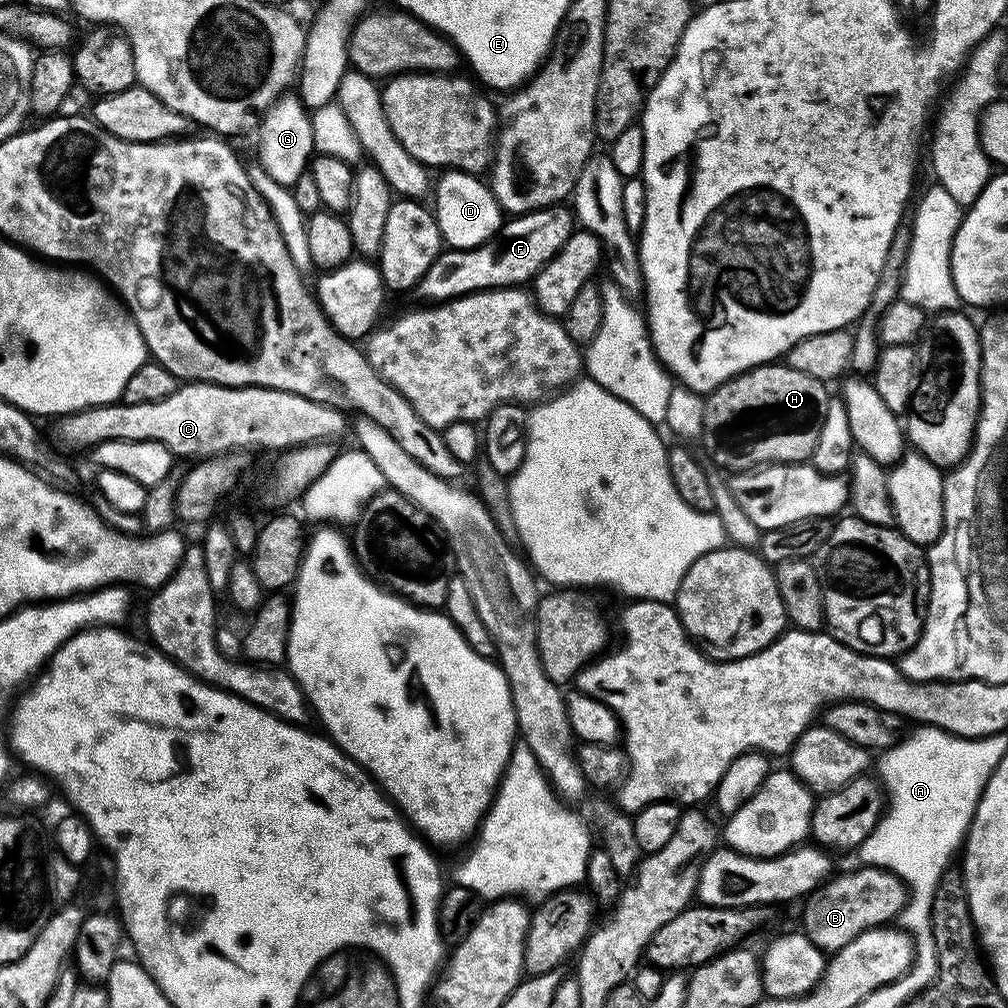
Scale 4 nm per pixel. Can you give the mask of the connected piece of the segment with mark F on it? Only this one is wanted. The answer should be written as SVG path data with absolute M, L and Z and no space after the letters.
M564 206L539 208L533 212L525 212L523 216L512 216L505 219L500 225L499 232L492 239L477 248L454 248L441 251L440 257L426 270L418 285L418 292L425 296L428 302L443 302L454 300L457 296L469 296L471 292L489 292L491 288L515 288L527 285L536 279L536 276L562 250L564 243L571 238L574 231L574 216Z

